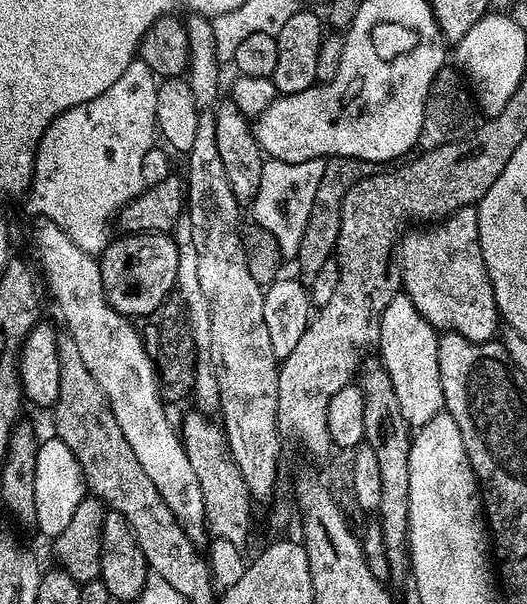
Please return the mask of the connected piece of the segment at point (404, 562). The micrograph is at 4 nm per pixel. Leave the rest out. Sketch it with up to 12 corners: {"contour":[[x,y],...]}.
{"contour":[[367,356],[365,442],[382,491],[376,520],[390,582],[407,581],[408,456],[412,441],[381,357]]}

